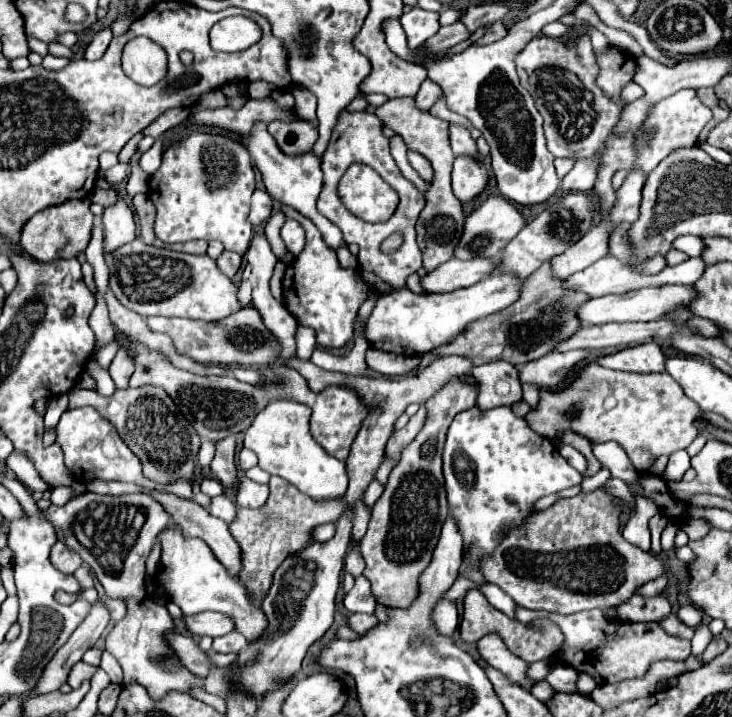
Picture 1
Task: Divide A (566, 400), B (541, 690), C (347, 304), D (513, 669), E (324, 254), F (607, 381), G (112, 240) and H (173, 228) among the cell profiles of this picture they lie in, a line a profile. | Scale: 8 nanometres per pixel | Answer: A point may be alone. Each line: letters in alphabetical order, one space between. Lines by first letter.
A F
B
C E
D
G
H

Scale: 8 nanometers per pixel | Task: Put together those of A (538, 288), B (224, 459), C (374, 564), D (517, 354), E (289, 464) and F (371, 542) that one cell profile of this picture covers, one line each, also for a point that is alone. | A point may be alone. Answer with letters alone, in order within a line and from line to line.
A D
B
C F
E

